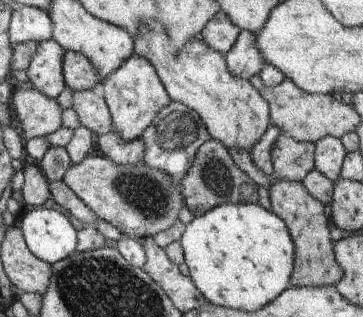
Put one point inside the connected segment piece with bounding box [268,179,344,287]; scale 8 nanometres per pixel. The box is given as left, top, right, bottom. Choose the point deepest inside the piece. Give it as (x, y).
(315, 265)

